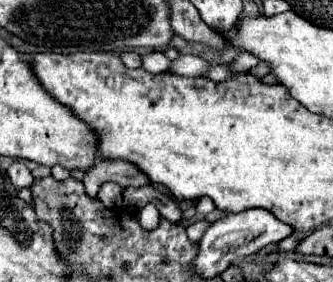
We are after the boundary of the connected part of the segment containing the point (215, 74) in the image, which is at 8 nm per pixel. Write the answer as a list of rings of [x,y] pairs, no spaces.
[[[225,64],[213,66],[213,68],[207,70],[207,74],[205,74],[205,78],[213,80],[213,82],[223,82],[223,80],[227,80],[227,78],[231,78],[231,76],[233,76],[233,74],[229,72],[229,68],[227,68]]]

